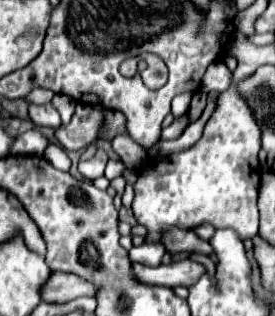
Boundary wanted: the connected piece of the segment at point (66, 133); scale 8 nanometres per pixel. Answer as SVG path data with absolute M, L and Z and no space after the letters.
M92 105L92 111L88 117L74 115L68 127L56 129L56 137L62 143L62 147L68 151L80 151L88 147L96 139L98 127L102 127L104 113L106 109L102 105Z

